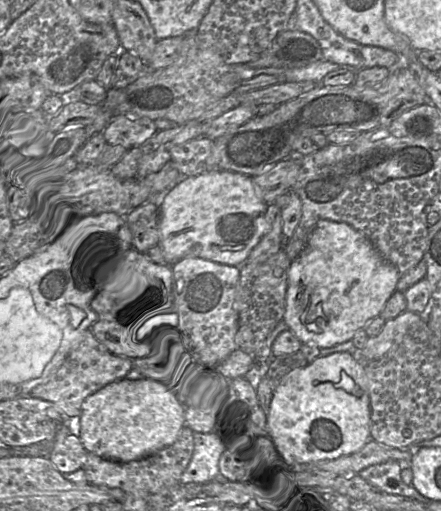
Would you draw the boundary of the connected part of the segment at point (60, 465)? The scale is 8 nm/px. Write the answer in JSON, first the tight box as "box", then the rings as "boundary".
{"box":[48,427,88,475],"boundary":[[[64,427],[49,446],[48,458],[63,475],[83,468],[88,452],[77,434]]]}

